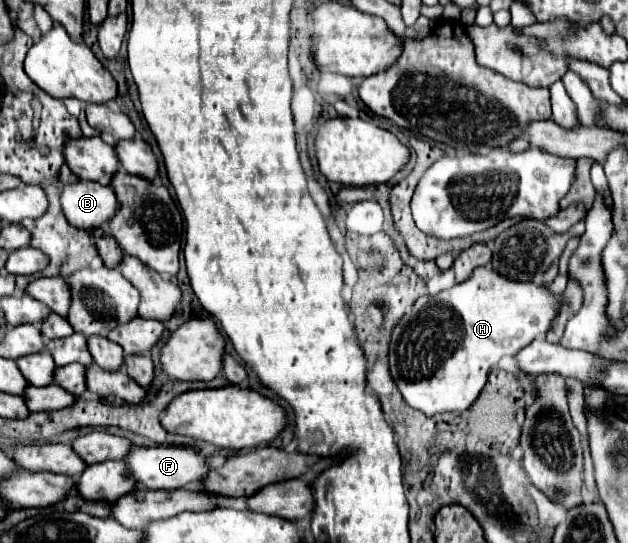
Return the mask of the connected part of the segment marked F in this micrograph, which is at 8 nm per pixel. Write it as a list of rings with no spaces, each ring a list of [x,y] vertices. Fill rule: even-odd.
[[[134,446],[132,452],[126,456],[126,464],[130,474],[134,474],[134,478],[138,480],[140,488],[160,488],[160,490],[184,488],[188,484],[204,482],[208,474],[206,458],[194,448],[180,448],[180,446],[154,446],[154,448]]]

